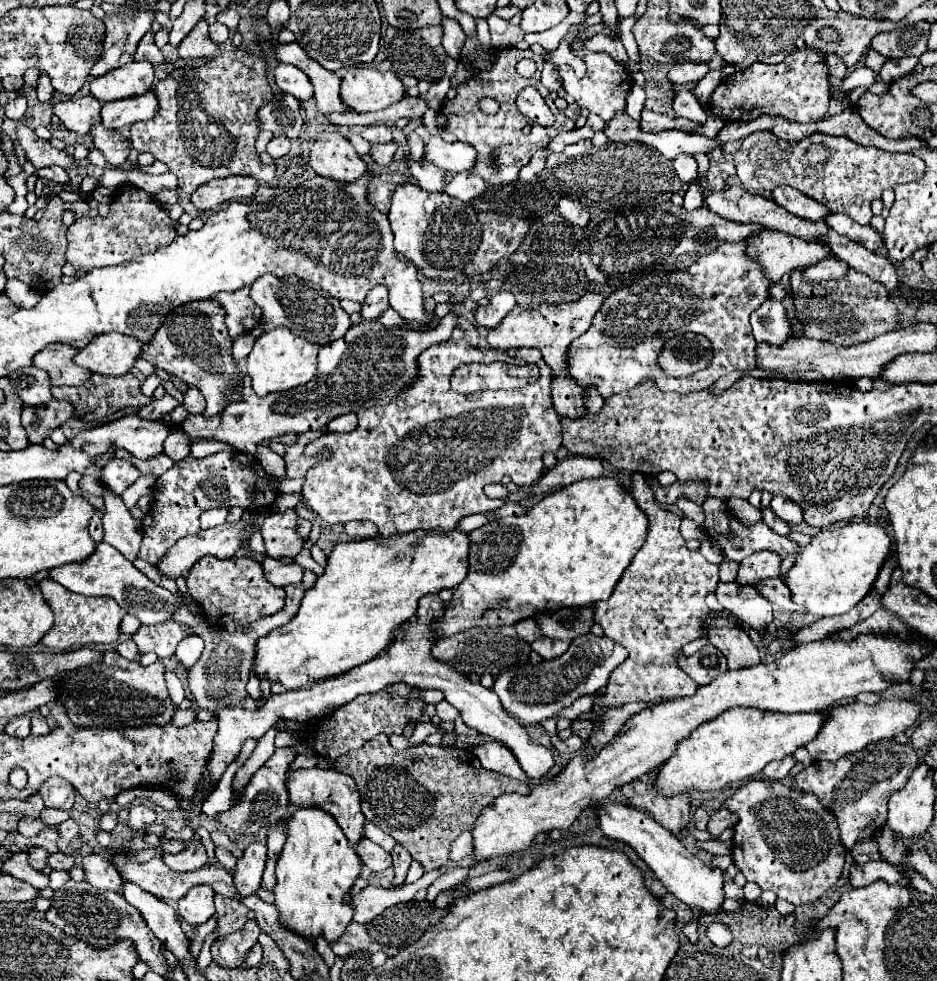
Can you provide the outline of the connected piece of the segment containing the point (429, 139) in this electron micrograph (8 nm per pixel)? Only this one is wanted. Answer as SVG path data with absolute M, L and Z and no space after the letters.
M419 127L417 135L423 139L425 145L423 157L435 167L449 173L461 173L473 167L477 151L469 143L461 143L461 141L447 143L441 139L437 131L429 131L425 127Z

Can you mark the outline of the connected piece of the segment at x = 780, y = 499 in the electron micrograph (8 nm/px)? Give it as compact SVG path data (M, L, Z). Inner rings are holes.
M775 495L771 501L771 509L775 511L777 517L781 517L783 521L787 521L791 525L803 523L803 509L795 501L787 499L785 495Z

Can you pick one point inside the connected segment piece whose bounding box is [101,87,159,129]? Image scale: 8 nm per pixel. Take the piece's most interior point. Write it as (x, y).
(118, 114)

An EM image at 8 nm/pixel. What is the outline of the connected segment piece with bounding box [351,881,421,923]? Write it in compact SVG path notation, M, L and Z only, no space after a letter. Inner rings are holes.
M405 883L400 888L365 887L351 901L353 921L369 923L373 917L383 913L388 907L397 903L412 901L421 887L415 883Z

